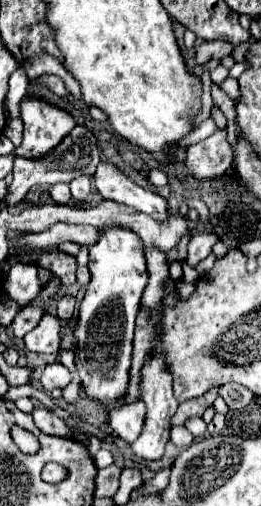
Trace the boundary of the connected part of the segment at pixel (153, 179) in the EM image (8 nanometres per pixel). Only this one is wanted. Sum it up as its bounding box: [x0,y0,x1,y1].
[148,167,168,187]

